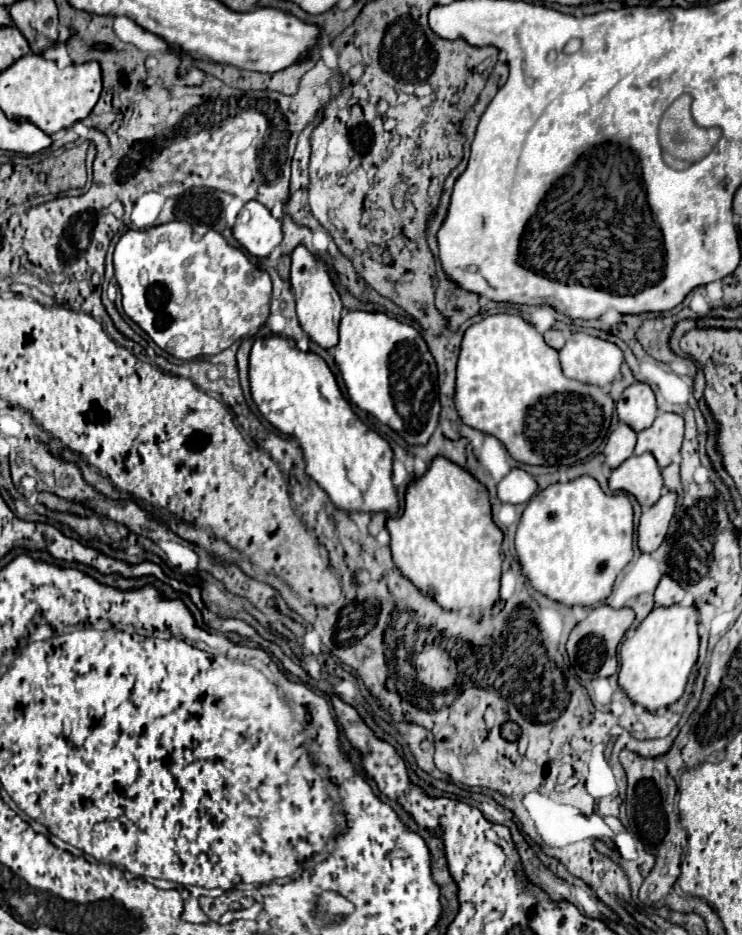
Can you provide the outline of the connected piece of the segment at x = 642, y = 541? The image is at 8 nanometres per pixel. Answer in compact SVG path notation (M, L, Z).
M664 491L664 495L642 513L640 525L638 525L638 547L644 553L650 553L660 547L664 541L664 535L668 531L668 523L674 515L678 495L674 491Z

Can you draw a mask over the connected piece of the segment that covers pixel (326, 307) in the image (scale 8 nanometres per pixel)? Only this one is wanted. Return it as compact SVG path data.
M304 245L294 247L290 259L292 259L290 285L292 285L294 297L296 297L296 313L298 313L300 325L306 331L306 335L312 341L316 341L318 345L322 345L326 349L334 347L338 343L338 323L340 323L344 305L328 275L326 263L320 257L316 257L312 251L308 251Z

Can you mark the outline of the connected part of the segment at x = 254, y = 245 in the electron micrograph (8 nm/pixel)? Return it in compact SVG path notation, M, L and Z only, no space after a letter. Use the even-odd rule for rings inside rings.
M248 201L244 205L244 209L238 213L238 219L232 231L234 231L236 241L254 257L268 257L272 249L282 241L282 221L274 219L270 209L258 201Z

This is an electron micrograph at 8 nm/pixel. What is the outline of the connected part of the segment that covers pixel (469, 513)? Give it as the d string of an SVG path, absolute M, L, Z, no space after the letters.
M436 455L426 473L412 479L404 501L404 513L386 521L392 559L400 571L444 609L490 609L500 591L500 545L504 535L492 521L488 487L468 469Z

